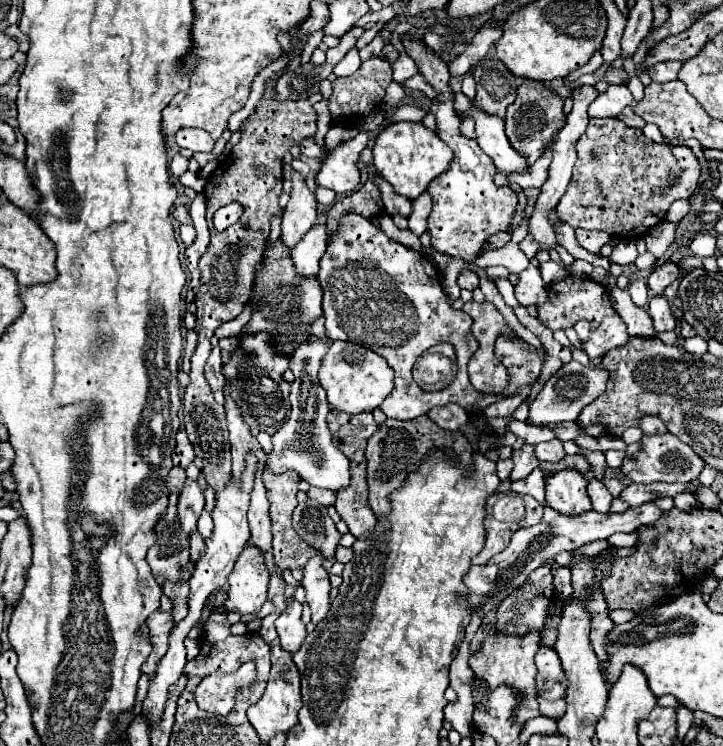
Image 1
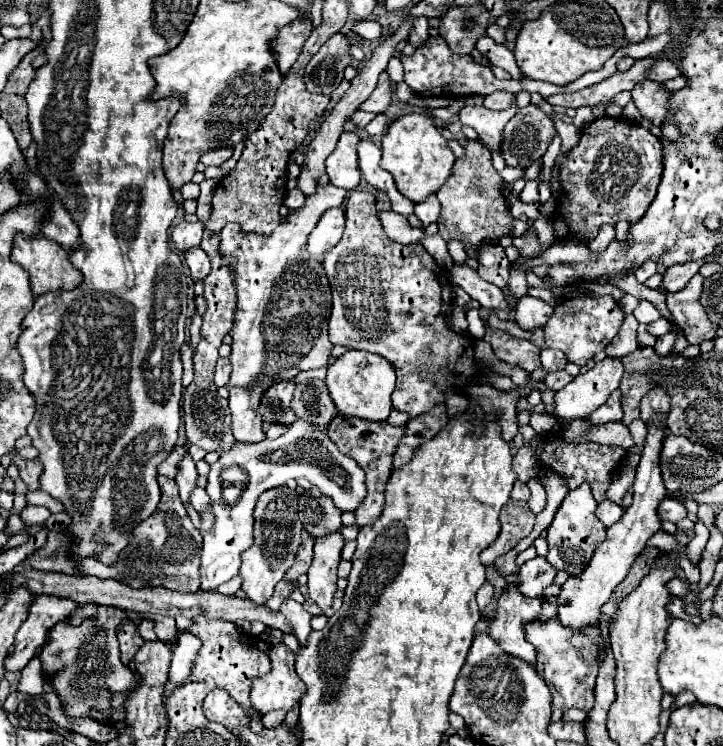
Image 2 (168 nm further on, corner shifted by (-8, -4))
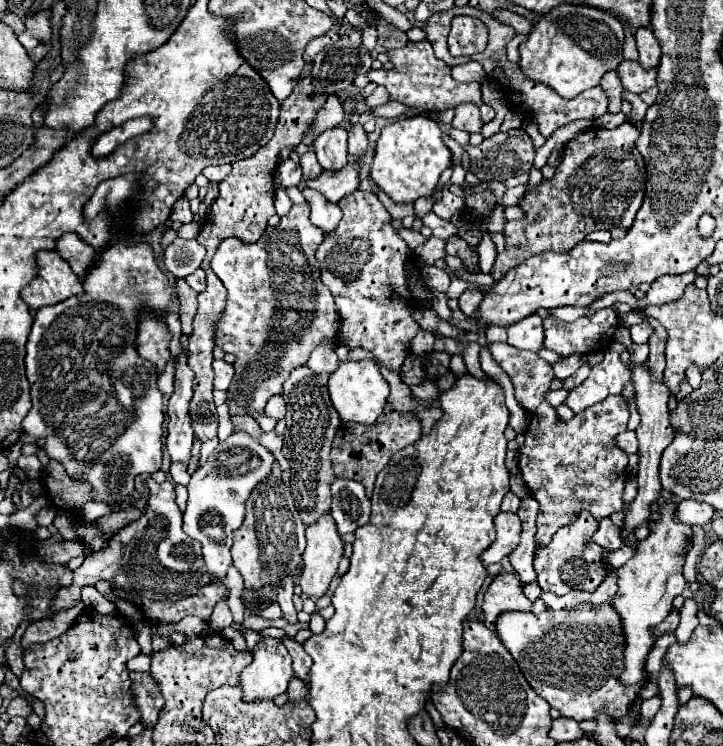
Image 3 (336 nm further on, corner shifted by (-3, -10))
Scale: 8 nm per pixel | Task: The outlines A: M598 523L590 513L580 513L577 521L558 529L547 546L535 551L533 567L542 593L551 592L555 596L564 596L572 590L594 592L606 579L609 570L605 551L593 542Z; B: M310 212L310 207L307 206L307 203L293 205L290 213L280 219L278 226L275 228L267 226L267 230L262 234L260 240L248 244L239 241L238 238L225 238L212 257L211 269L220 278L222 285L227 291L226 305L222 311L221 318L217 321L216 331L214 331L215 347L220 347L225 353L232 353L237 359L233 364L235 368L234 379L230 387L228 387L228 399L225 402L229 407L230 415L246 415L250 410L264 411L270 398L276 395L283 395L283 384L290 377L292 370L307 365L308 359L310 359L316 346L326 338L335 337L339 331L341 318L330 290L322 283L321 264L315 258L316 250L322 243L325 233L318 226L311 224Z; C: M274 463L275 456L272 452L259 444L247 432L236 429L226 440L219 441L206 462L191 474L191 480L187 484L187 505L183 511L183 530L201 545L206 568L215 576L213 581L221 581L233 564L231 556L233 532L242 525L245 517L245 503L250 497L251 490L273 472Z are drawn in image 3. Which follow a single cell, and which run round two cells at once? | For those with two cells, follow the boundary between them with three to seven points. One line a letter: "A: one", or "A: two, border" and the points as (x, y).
A: one
B: one
C: one

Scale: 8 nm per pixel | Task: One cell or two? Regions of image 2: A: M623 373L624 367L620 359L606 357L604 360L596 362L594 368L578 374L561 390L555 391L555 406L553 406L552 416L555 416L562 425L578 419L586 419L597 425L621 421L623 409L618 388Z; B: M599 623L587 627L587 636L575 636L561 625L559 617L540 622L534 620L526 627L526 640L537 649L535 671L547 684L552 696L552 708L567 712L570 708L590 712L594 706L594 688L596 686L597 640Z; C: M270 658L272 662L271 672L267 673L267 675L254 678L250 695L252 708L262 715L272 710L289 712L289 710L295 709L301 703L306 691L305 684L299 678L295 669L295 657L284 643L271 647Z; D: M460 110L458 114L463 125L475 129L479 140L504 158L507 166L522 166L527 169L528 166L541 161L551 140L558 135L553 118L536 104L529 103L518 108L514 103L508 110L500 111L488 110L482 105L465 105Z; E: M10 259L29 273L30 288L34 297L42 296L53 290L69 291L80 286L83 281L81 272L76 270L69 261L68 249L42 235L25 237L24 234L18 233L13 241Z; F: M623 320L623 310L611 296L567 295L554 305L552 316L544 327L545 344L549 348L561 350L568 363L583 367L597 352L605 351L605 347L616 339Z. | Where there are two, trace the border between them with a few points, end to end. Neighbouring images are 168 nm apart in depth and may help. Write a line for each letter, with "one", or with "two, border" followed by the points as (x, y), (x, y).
A: two, border (617, 389), (602, 403), (585, 418)
B: one
C: one
D: two, border (518, 108), (506, 122), (503, 129), (500, 155)
E: one
F: one

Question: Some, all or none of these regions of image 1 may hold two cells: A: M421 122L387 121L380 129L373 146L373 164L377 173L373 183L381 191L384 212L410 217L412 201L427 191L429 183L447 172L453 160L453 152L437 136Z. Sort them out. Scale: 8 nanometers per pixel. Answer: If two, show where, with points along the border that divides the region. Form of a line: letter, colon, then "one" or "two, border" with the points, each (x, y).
A: two, border (378, 172), (399, 194), (404, 195), (411, 201)

